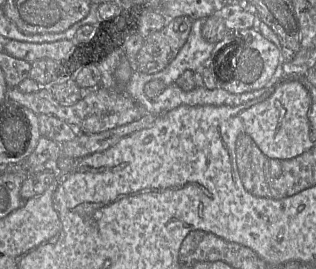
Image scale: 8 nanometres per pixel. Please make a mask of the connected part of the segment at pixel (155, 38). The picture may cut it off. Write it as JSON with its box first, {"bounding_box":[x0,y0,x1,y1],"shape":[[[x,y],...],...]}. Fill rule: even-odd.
{"bounding_box":[136,16,192,74],"shape":[[[188,16],[168,19],[163,29],[147,37],[136,58],[137,70],[155,74],[165,69],[186,43],[192,21]]]}

